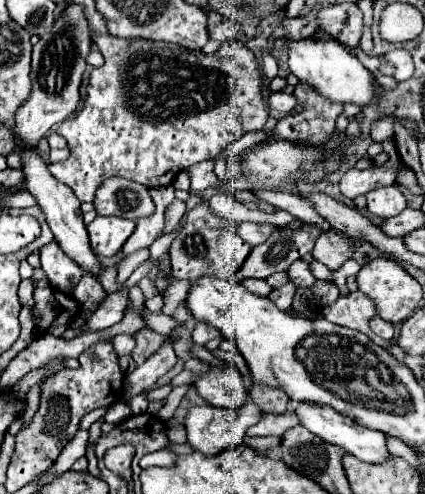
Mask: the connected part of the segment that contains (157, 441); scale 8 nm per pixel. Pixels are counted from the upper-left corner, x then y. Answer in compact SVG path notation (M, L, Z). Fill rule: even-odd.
M140 414L140 416L130 416L128 420L120 422L110 434L100 436L96 444L96 456L98 456L98 468L104 472L104 452L118 446L118 444L134 444L136 454L132 460L132 470L134 474L140 472L138 460L142 454L162 450L168 444L168 438L164 434L166 426L160 418L152 414Z

